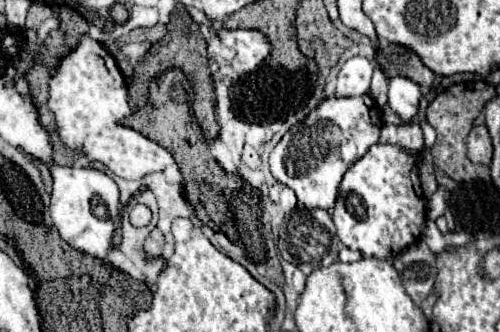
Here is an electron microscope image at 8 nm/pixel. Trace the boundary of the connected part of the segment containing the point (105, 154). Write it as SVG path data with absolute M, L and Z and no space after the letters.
M87 34L81 36L77 48L61 60L49 82L49 110L55 114L57 134L63 146L81 152L89 162L105 164L119 178L141 180L153 172L165 170L173 164L173 156L157 142L121 124L123 118L133 114L127 98L125 78L117 62L101 42Z

